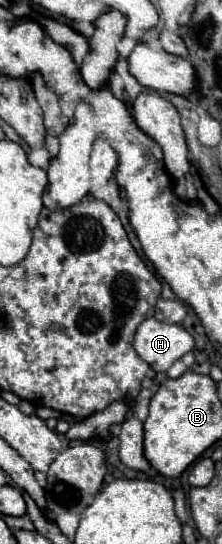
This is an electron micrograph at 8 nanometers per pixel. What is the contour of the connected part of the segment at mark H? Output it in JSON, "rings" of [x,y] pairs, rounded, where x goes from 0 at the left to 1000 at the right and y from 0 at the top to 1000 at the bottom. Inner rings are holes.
{"rings":[[[694,583],[658,586],[604,616],[613,649],[703,686],[748,686],[766,671],[802,664],[829,649],[865,645],[865,638],[874,619],[820,597],[730,594]]]}

